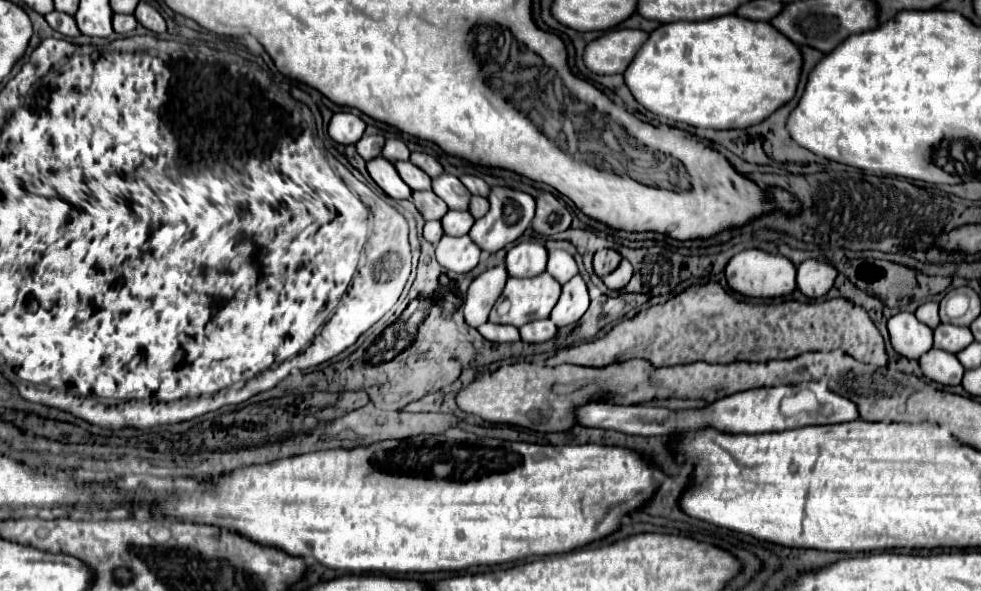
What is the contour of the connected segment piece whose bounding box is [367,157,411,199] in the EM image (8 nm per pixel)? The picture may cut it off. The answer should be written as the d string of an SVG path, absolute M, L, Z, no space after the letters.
M377 157L373 161L367 161L367 171L371 175L371 179L393 199L409 199L411 197L411 189L403 183L403 179L399 177L395 165L391 161L387 161L385 157Z

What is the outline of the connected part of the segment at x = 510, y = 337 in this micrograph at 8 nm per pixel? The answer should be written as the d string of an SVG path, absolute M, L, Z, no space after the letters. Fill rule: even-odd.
M487 321L485 325L479 325L477 331L489 339L489 341L497 341L497 343L505 343L505 341L519 341L519 329L513 325L493 325L491 321Z

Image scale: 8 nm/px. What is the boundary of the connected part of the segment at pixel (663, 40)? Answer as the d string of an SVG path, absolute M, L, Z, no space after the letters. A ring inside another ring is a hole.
M735 15L713 17L707 21L677 21L657 27L639 47L637 55L623 73L631 95L651 113L705 129L745 129L767 119L787 103L801 73L801 51L785 35L765 21L749 21Z

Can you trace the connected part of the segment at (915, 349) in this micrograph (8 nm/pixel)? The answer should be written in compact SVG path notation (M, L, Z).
M899 311L887 321L887 329L891 335L891 345L895 351L907 359L919 359L933 347L933 331L917 321L917 317L909 311Z

